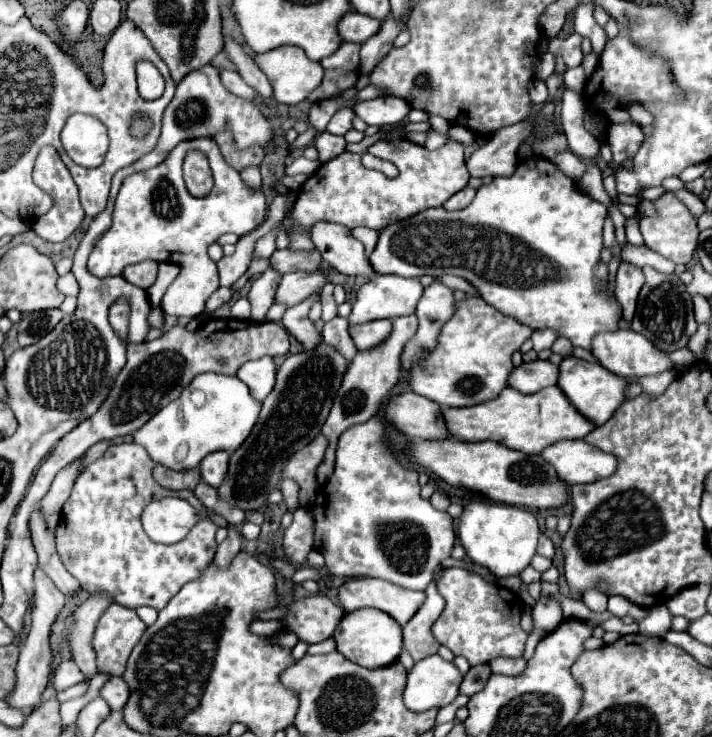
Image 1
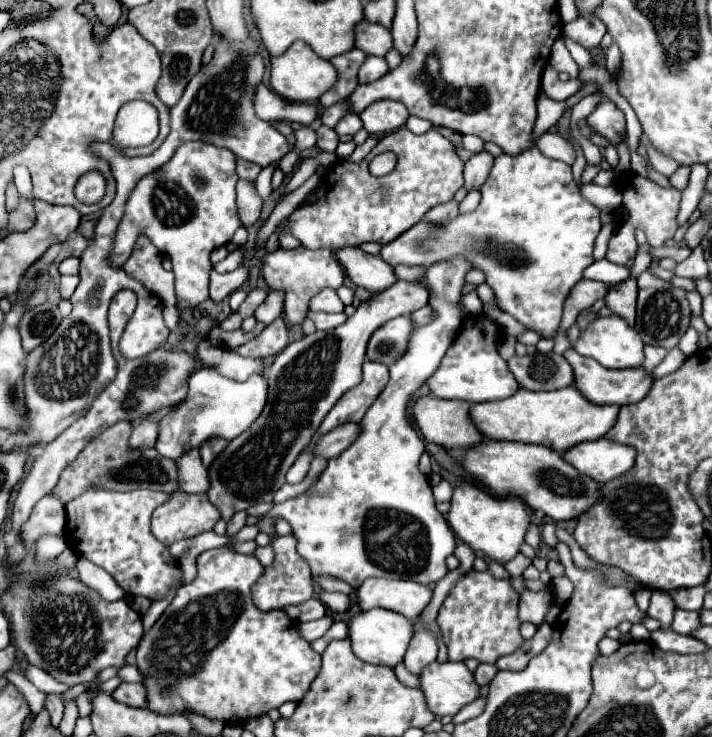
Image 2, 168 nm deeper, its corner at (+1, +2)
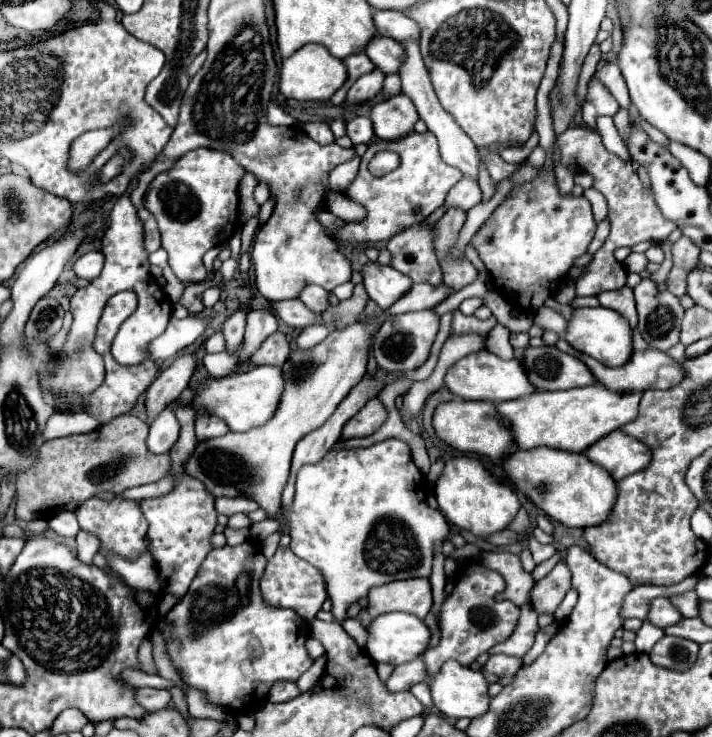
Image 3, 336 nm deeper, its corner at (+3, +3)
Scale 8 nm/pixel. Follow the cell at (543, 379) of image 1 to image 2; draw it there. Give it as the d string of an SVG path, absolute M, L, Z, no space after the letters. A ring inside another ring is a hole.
M539 353L533 355L513 355L509 369L519 381L521 387L531 391L553 391L573 385L573 367L563 355L557 353Z

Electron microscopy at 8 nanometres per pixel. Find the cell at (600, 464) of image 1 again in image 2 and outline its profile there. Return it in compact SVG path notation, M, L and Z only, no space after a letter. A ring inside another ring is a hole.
M605 437L575 445L563 455L577 471L591 475L591 479L599 483L613 481L627 473L635 465L635 457L637 451L631 445L621 445Z

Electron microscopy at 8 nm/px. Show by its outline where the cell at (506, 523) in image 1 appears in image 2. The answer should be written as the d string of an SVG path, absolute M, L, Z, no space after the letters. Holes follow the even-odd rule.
M467 481L457 483L457 487L453 489L447 521L453 529L453 533L463 543L467 543L473 551L483 551L487 557L497 559L501 563L507 563L509 559L513 559L519 553L519 545L523 543L525 531L531 523L525 503L519 497L497 499Z

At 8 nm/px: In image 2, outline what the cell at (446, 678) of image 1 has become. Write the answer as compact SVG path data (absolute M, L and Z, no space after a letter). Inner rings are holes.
M433 661L419 679L425 701L437 717L457 715L461 707L479 697L479 685L465 663Z

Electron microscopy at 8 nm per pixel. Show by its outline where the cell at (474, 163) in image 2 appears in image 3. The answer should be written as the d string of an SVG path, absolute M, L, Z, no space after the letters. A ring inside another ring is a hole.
M463 176L451 190L449 190L449 196L447 196L447 206L449 208L463 208L463 210L469 210L473 208L475 204L479 204L482 200L482 191L479 188L477 180L469 178L469 176Z

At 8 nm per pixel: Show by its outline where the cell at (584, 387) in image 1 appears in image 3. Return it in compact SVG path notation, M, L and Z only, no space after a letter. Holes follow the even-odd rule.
M563 338L555 344L561 352L567 352L567 354L571 354L571 356L575 356L575 358L579 358L589 370L591 370L591 374L595 376L595 380L599 382L599 384L603 384L607 390L611 390L611 392L645 392L645 390L665 390L665 388L671 388L673 384L679 384L681 382L681 376L683 376L683 372L681 372L681 364L679 362L673 362L669 356L665 356L663 352L657 352L657 350L647 350L647 352L633 352L633 356L631 356L631 360L625 364L625 366L619 366L619 368L609 368L609 366L605 366L605 364L601 364L601 362L597 362L597 360L593 360L593 358L589 358L587 354L581 354L581 352L577 352L575 348L571 348Z

